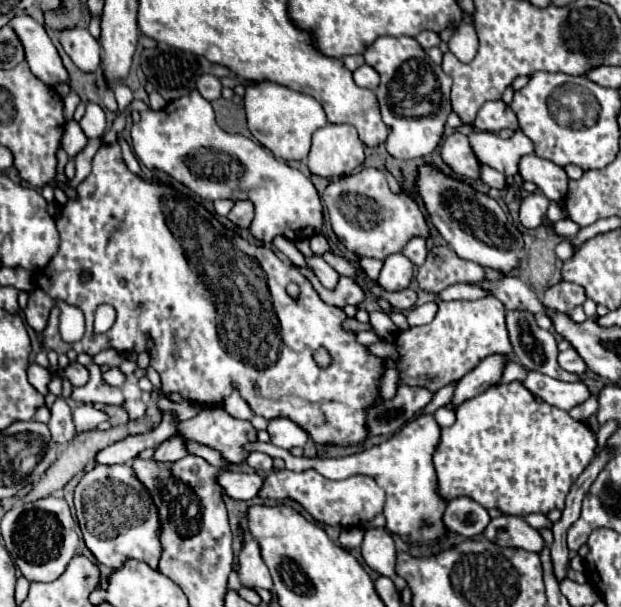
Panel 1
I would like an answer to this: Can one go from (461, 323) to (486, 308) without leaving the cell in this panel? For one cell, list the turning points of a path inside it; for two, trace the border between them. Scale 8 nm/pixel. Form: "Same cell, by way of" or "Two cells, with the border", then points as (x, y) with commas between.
Same cell, by way of (489, 316)

